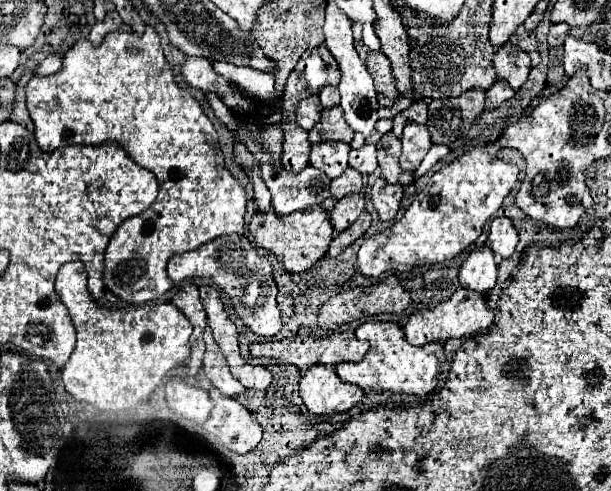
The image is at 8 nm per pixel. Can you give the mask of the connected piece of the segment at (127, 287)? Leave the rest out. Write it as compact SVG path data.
M151 25L145 27L143 37L121 31L109 33L99 47L91 45L89 39L79 39L65 53L59 73L31 77L25 91L27 111L35 123L35 139L43 151L53 151L65 145L99 145L107 139L117 139L141 167L153 171L159 179L159 195L155 203L141 215L125 219L105 249L103 283L123 301L141 305L169 291L173 283L165 267L175 253L193 251L219 235L243 235L245 187L225 167L215 127L203 113L201 105L189 91L175 83L159 35Z

